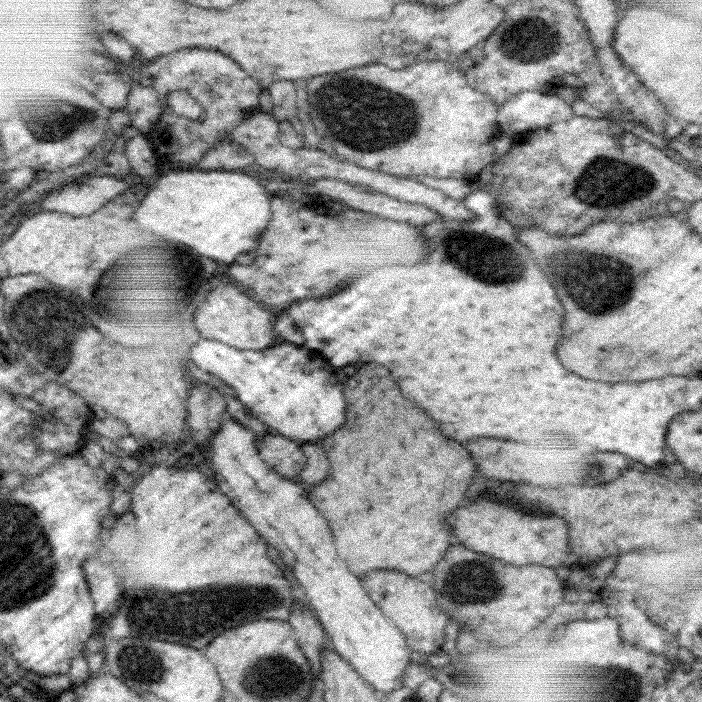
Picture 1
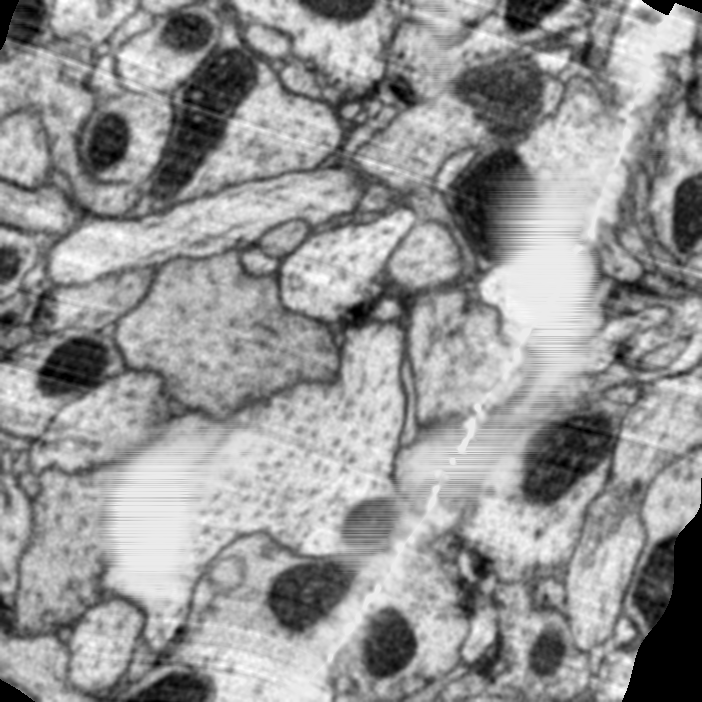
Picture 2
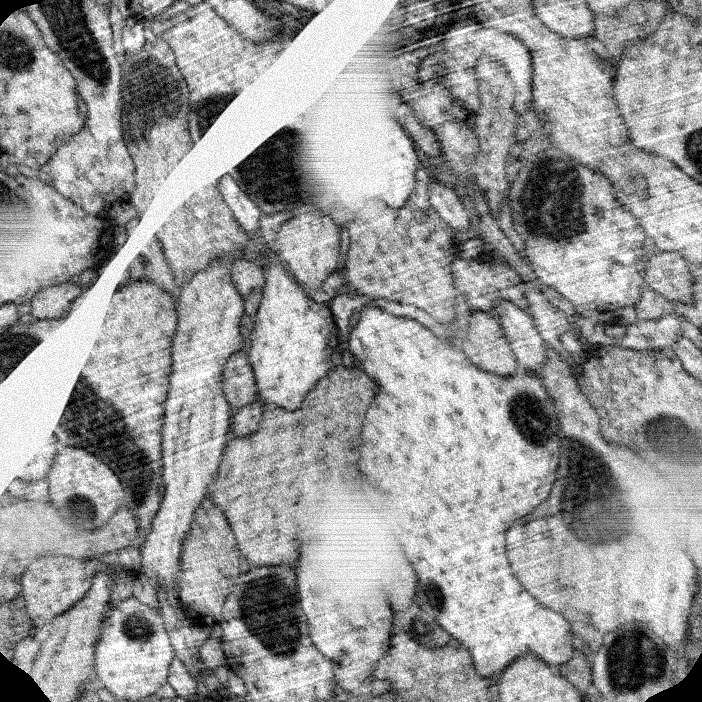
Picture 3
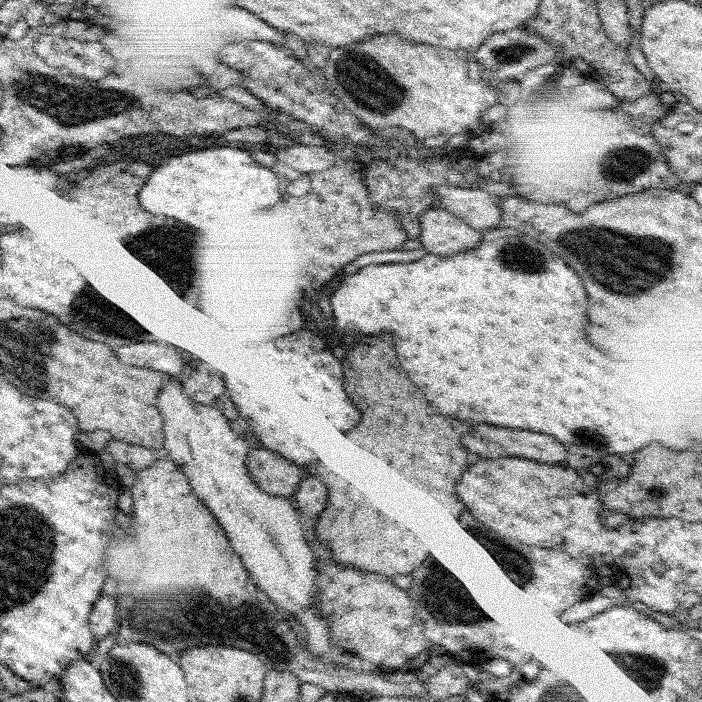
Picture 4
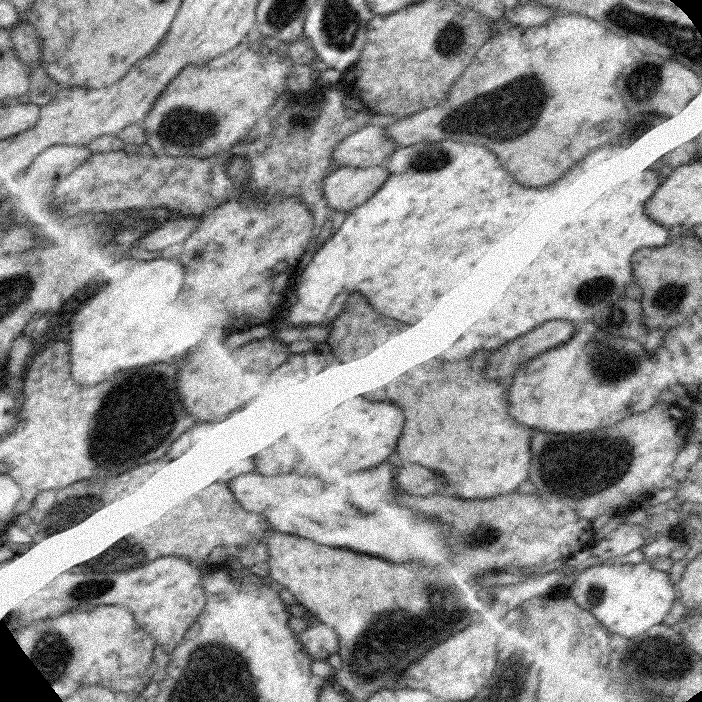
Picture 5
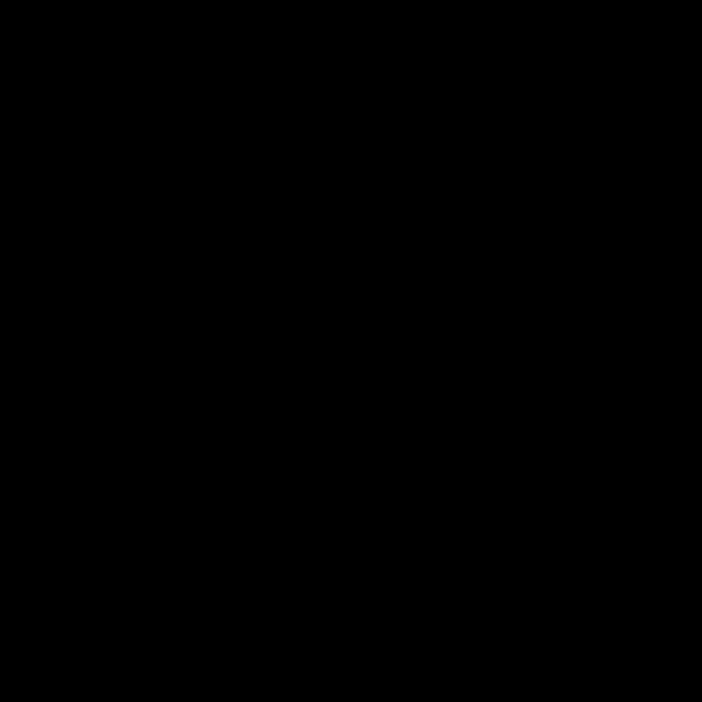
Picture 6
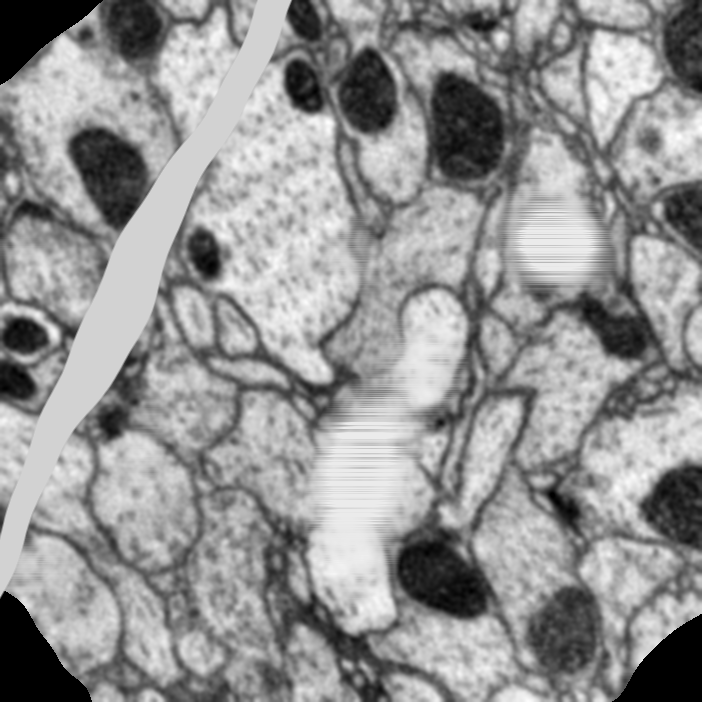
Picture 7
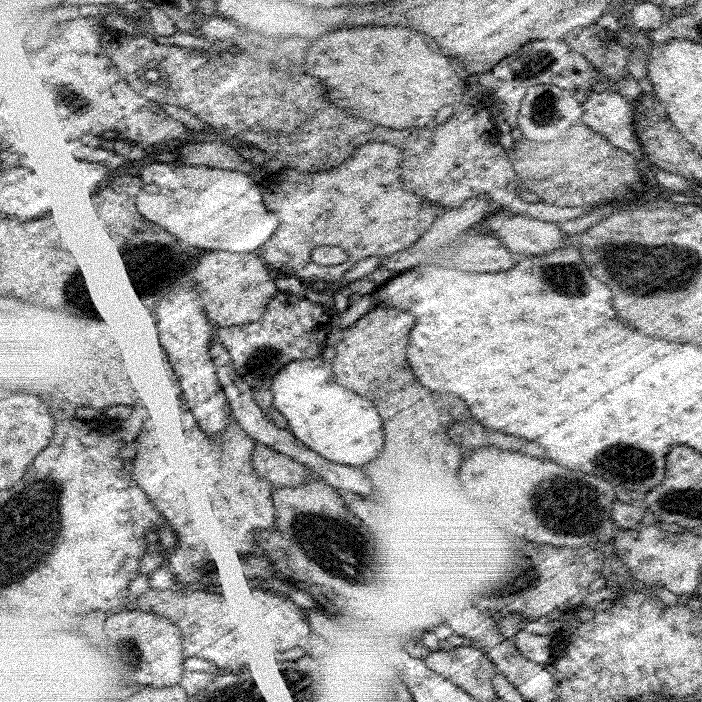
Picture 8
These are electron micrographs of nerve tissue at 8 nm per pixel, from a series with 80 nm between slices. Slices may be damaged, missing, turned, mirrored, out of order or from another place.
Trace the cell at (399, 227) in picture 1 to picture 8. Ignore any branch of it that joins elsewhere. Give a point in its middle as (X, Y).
(478, 254)

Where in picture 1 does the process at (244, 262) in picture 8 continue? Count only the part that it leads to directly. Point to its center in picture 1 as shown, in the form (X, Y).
(227, 315)

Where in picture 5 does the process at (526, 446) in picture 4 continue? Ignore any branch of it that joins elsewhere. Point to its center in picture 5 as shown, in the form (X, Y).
(506, 361)

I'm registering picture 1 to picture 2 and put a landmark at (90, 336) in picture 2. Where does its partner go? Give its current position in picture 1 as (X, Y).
(437, 586)

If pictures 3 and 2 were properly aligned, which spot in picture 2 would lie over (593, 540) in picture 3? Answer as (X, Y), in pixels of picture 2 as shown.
(271, 608)

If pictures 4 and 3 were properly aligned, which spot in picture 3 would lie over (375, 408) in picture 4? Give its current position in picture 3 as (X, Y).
(318, 418)

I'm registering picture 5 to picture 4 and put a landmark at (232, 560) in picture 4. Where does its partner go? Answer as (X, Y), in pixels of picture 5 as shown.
(400, 576)

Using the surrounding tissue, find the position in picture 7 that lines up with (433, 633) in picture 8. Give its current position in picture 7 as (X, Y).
(554, 129)

